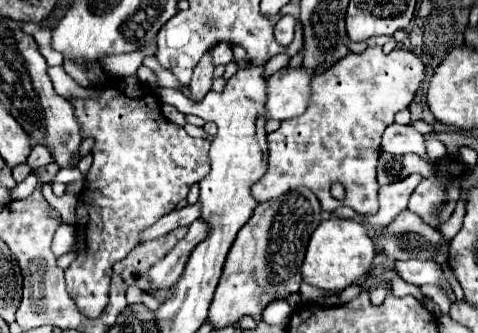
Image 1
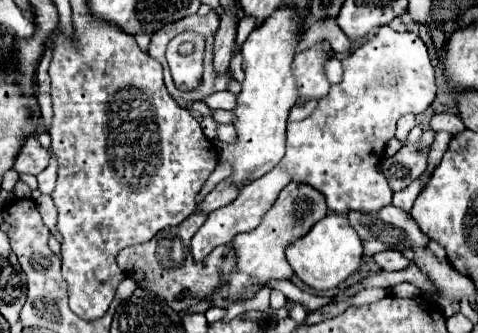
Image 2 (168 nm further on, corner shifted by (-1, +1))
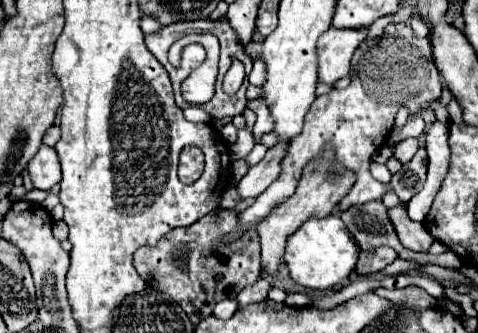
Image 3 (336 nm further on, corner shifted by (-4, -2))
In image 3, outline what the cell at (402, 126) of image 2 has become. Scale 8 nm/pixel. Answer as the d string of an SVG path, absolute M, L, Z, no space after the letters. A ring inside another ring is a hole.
M405 139L405 141L401 141L399 145L395 145L393 155L395 155L401 163L407 163L407 161L417 153L417 149L419 149L417 139Z

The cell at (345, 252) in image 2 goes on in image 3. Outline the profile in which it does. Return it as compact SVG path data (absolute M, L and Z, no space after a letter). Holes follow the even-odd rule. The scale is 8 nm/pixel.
M329 215L325 219L305 221L289 239L285 247L285 263L289 275L295 283L311 289L329 289L339 281L345 281L357 263L357 243L345 229L339 215Z

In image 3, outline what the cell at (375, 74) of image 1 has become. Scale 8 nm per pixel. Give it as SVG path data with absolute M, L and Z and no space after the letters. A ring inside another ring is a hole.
M403 23L393 25L393 27L385 29L383 33L385 33L385 47L383 45L375 45L375 47L363 45L357 49L357 53L351 61L351 83L347 89L343 89L343 91L331 89L327 95L317 97L313 101L309 113L305 115L303 131L297 137L293 137L293 141L291 141L289 153L283 161L281 175L267 187L267 191L263 191L255 199L255 203L251 207L241 211L241 215L239 215L241 229L227 235L225 237L227 241L239 239L243 229L259 225L259 221L265 219L277 203L291 197L291 193L295 191L295 185L301 177L303 167L309 161L313 161L317 157L317 153L321 151L321 147L325 147L325 145L331 145L335 149L337 161L341 165L345 165L347 169L355 171L355 175L357 175L353 189L339 203L341 211L353 207L353 205L363 205L367 201L383 197L385 185L379 183L377 179L373 179L373 175L369 173L371 155L377 149L381 149L381 145L385 145L399 107L407 107L407 109L411 109L411 113L417 113L417 111L421 111L421 103L441 97L441 81L439 81L439 71L433 61L431 41L417 39L413 35L413 31Z

